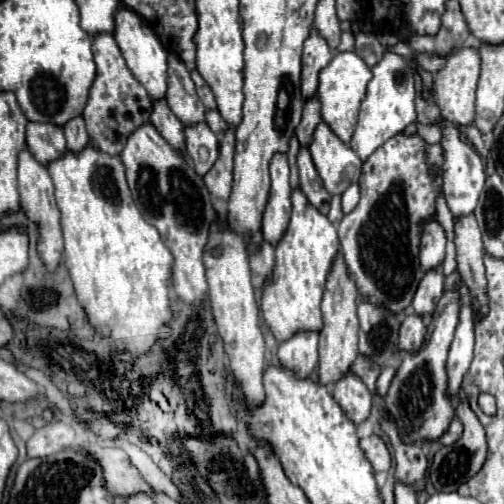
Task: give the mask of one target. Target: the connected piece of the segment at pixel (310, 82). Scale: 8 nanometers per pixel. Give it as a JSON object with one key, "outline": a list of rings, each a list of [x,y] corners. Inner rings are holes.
{"outline":[[[312,29],[312,35],[304,43],[304,55],[302,55],[302,97],[312,99],[318,89],[318,73],[322,67],[326,67],[332,59],[332,49],[328,43],[318,37],[316,29]]]}

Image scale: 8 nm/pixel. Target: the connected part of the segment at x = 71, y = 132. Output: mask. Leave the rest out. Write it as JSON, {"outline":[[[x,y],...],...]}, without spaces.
{"outline":[[[74,117],[72,121],[68,121],[64,125],[64,135],[68,141],[68,149],[72,149],[72,153],[80,153],[80,149],[84,149],[84,145],[90,143],[82,117]]]}

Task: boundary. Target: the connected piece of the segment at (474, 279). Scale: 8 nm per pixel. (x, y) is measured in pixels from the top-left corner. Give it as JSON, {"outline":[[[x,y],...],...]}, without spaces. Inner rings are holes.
{"outline":[[[474,215],[460,217],[456,221],[456,259],[458,259],[458,273],[462,281],[468,285],[472,297],[474,297],[474,307],[476,307],[476,317],[488,311],[488,297],[486,297],[486,271],[484,271],[484,247],[482,247],[482,237],[480,229],[476,225]]]}

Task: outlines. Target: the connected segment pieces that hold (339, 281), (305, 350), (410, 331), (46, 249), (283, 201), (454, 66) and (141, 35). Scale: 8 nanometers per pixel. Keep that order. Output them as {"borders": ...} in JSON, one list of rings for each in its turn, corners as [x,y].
{"borders":[[[[338,255],[334,261],[334,267],[332,267],[332,273],[328,277],[326,293],[322,299],[324,327],[320,331],[320,369],[318,369],[320,385],[332,385],[332,383],[340,381],[350,371],[352,361],[358,357],[356,299],[358,299],[358,289],[356,289],[354,281],[348,277],[348,269],[344,265],[342,255]]],[[[296,333],[292,339],[280,343],[280,365],[296,377],[308,377],[318,365],[318,333]]],[[[410,315],[402,321],[400,325],[400,337],[398,337],[398,349],[402,353],[414,353],[416,349],[420,349],[420,345],[424,343],[426,337],[426,325],[422,321],[422,317],[418,315]]],[[[28,149],[22,151],[20,159],[18,159],[18,191],[20,191],[20,203],[22,203],[26,217],[30,221],[34,221],[38,227],[38,247],[36,249],[40,253],[40,259],[44,261],[44,265],[48,265],[48,269],[56,269],[56,265],[60,265],[60,261],[62,261],[64,241],[62,241],[62,231],[60,231],[60,211],[54,201],[54,183],[48,175],[48,169],[44,165],[40,165],[28,153]]],[[[276,155],[270,163],[270,177],[272,177],[272,191],[264,211],[262,233],[270,245],[276,245],[280,237],[284,237],[292,213],[290,201],[290,167],[286,155]]],[[[458,49],[450,55],[444,69],[434,73],[434,101],[442,111],[442,117],[454,125],[470,125],[474,121],[474,99],[476,99],[476,83],[480,75],[480,53],[478,49]]],[[[120,9],[116,13],[116,29],[114,29],[114,39],[126,59],[128,69],[132,71],[132,75],[148,89],[148,95],[152,101],[164,99],[166,97],[166,89],[168,89],[168,51],[160,45],[160,39],[156,37],[156,33],[152,33],[152,29],[148,29],[146,21],[128,11],[128,9]]]]}

